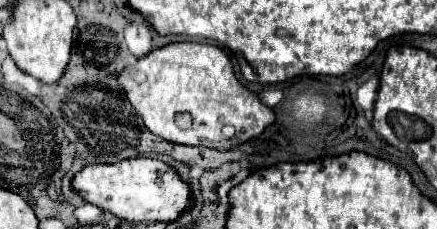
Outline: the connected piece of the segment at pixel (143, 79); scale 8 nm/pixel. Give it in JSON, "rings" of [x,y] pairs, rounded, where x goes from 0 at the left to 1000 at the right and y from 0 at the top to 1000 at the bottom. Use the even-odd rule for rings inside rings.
{"rings":[[[391,188],[350,214],[336,249],[318,258],[304,301],[286,301],[268,354],[286,389],[304,476],[327,511],[336,563],[391,624],[515,659],[593,598],[616,537],[629,537],[625,476],[602,459],[584,406],[542,354],[519,231],[497,197]],[[410,493],[432,493],[442,555],[410,563],[400,546]],[[515,546],[542,563],[533,607],[510,598],[506,563]]]}

